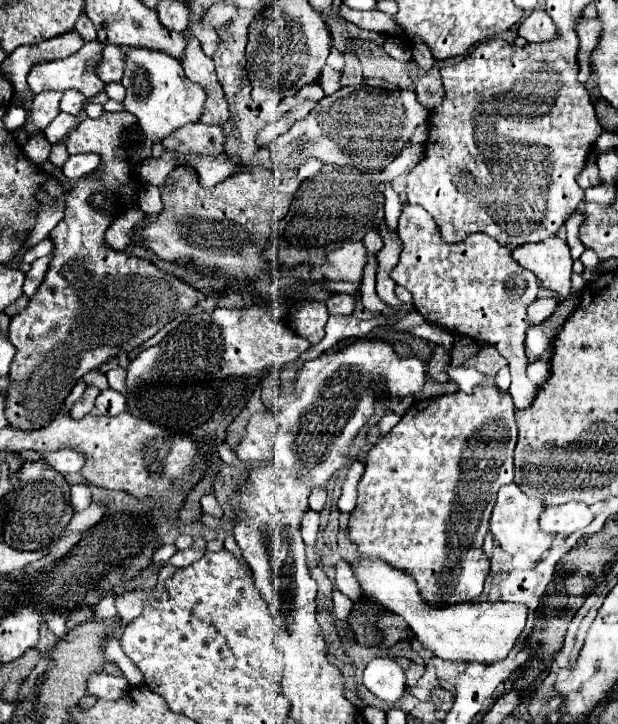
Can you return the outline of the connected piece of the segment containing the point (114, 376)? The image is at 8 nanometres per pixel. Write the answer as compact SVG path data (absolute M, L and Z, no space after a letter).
M114 366L108 374L106 374L108 382L110 382L110 388L118 390L118 392L126 392L126 384L124 384L124 378L126 378L126 370L120 368L120 366Z

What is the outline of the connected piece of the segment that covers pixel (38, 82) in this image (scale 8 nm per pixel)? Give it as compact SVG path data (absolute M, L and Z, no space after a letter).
M92 40L86 46L82 46L76 54L72 54L72 56L68 56L64 60L37 64L27 76L27 83L30 90L34 94L40 94L40 92L48 92L48 90L68 90L68 88L76 88L86 98L92 98L92 96L100 94L104 90L104 82L98 76L98 66L100 66L100 52L104 52L104 46L106 44L100 44L98 40Z

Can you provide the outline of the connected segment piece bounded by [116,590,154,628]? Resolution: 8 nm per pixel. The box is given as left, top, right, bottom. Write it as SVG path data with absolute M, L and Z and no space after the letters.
M154 590L150 592L128 592L116 598L116 608L120 614L120 628L126 628L126 624L130 624L136 616L140 616L144 602L152 596Z

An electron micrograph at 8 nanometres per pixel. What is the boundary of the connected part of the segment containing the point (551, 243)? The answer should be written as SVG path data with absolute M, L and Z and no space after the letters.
M550 236L548 240L536 244L522 244L520 248L512 250L512 258L520 266L532 270L546 288L556 290L562 294L562 298L568 298L572 294L572 256L566 240L560 236Z

